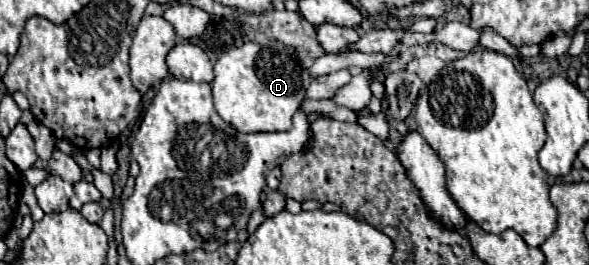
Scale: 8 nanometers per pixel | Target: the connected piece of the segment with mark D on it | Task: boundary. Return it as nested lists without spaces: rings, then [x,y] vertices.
[[[275,41],[269,45],[245,43],[229,49],[215,63],[213,101],[225,123],[239,133],[259,131],[289,131],[291,117],[305,99],[311,75],[291,47]]]

